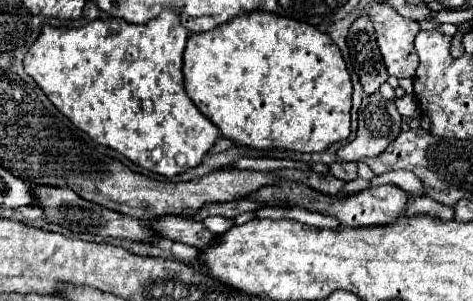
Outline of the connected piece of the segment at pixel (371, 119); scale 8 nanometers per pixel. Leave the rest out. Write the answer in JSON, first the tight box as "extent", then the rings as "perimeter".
{"extent":[338,93,402,161],"perimeter":[[[372,93],[366,95],[362,99],[360,111],[358,111],[358,131],[356,131],[356,139],[342,145],[338,149],[338,159],[340,161],[362,161],[366,157],[376,157],[380,155],[400,133],[400,125],[402,125],[402,117],[394,105],[394,101],[384,99],[380,93]]]}

